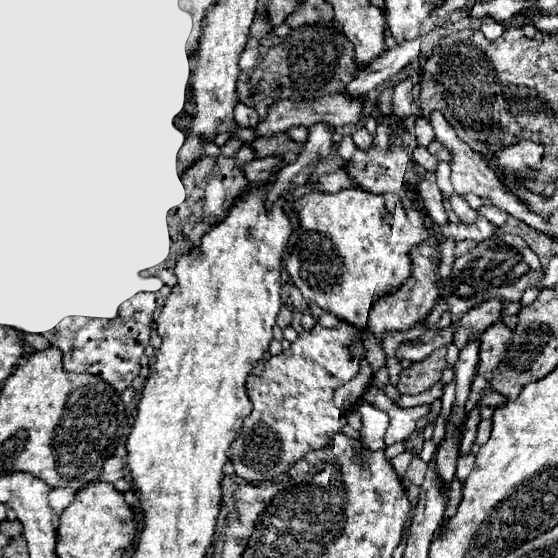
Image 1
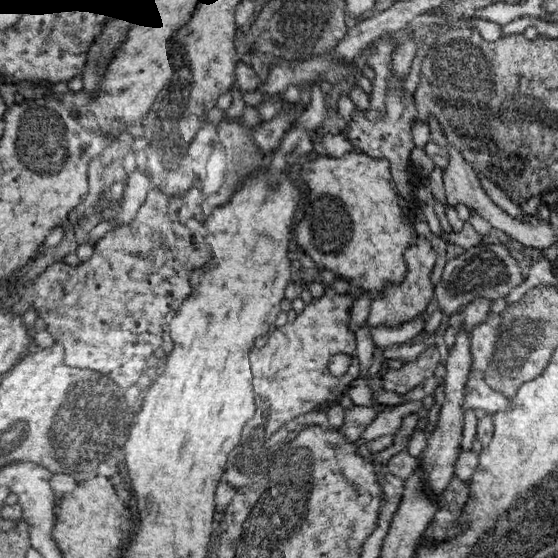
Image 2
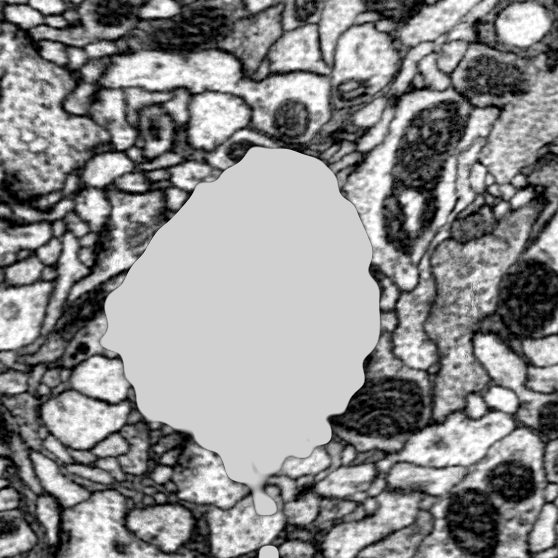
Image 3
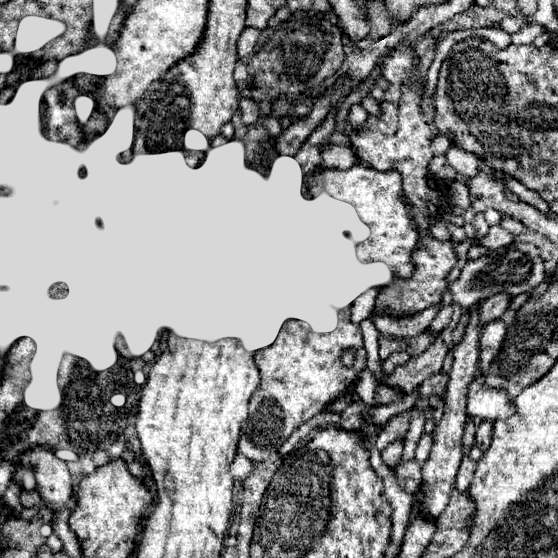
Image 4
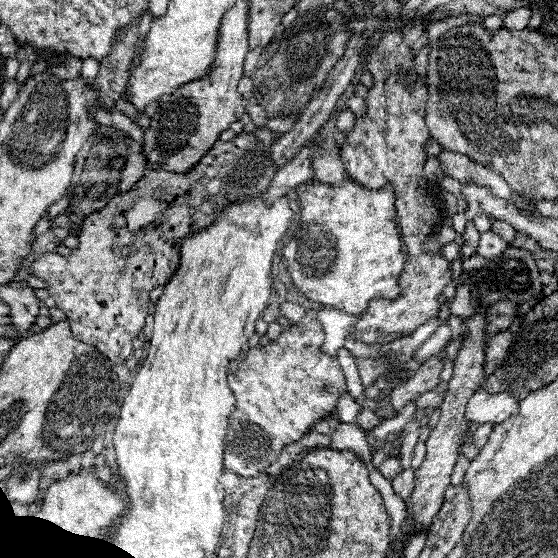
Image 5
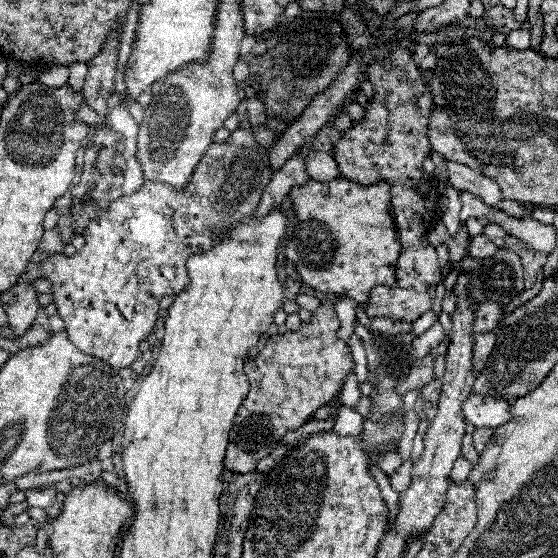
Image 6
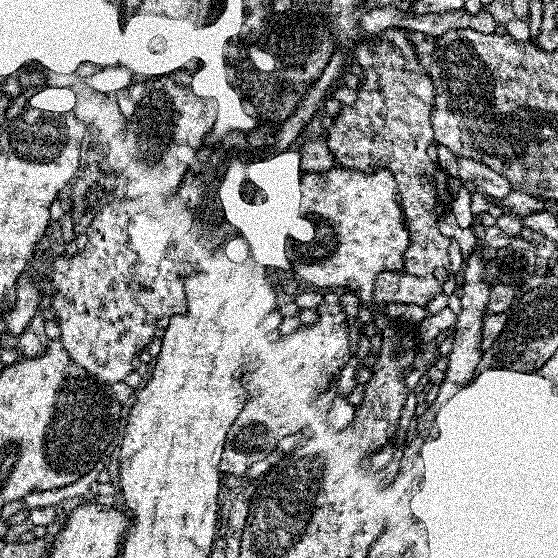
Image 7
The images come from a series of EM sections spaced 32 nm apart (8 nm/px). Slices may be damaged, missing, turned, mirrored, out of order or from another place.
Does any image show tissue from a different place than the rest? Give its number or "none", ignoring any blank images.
3

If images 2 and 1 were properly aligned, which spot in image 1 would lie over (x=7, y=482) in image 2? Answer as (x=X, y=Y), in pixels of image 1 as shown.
(x=7, y=498)

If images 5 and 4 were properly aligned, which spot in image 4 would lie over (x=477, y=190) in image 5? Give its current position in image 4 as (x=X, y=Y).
(x=490, y=188)

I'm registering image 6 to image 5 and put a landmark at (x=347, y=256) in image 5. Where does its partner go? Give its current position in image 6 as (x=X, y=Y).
(x=349, y=244)

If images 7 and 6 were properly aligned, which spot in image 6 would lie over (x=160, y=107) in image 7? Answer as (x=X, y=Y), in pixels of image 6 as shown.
(x=171, y=106)

